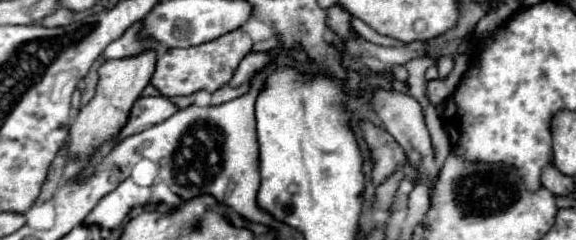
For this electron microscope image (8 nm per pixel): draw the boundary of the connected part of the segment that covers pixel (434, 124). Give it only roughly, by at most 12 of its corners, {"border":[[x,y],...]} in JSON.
{"border":[[433,105],[425,111],[435,161],[443,163],[451,153],[449,137],[441,127]]}

